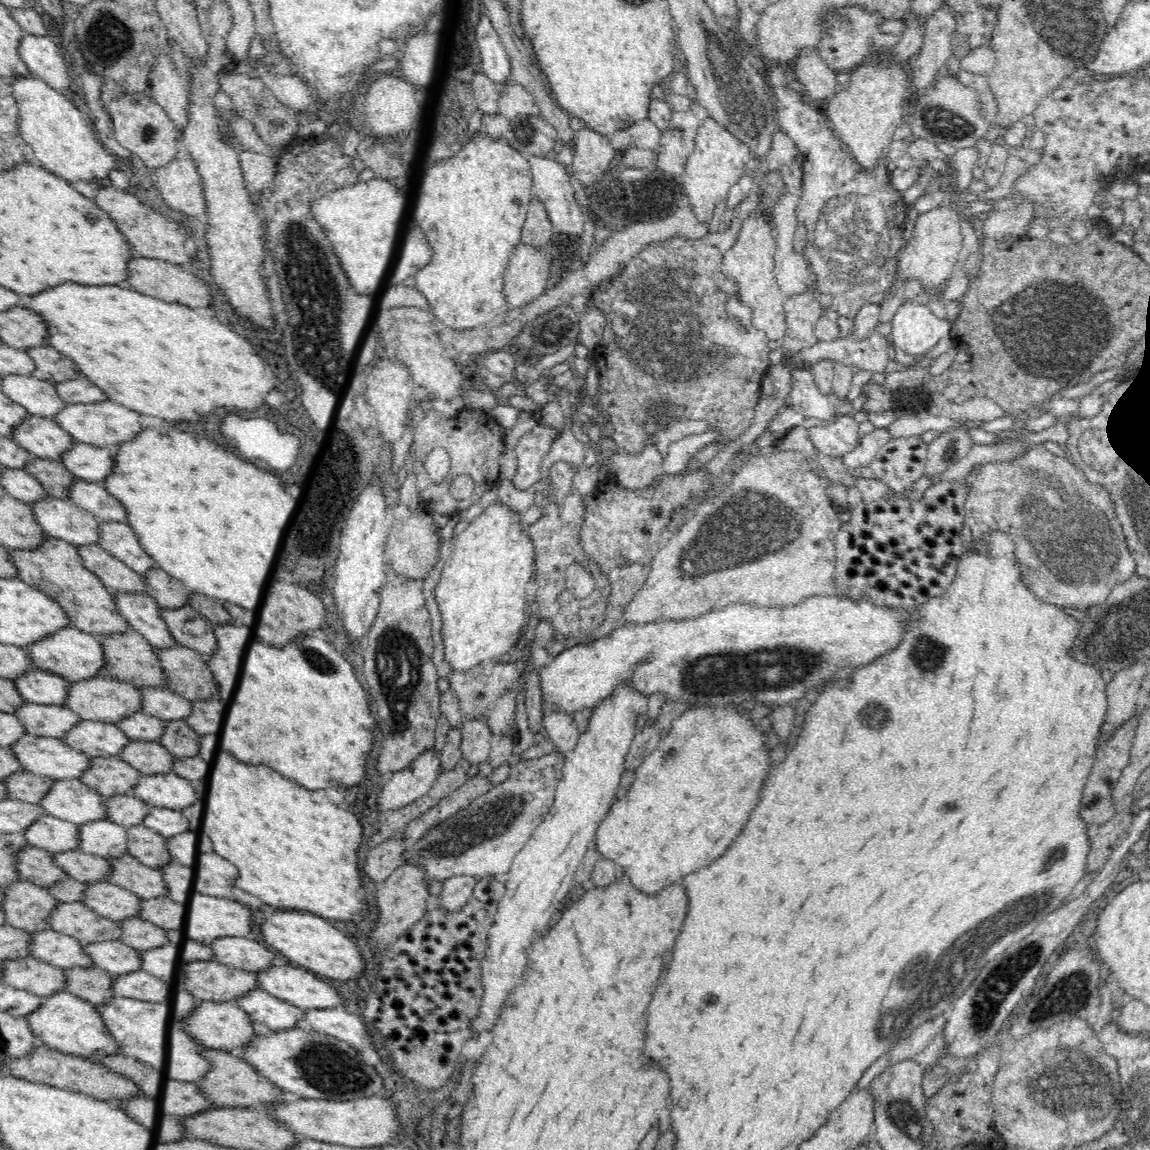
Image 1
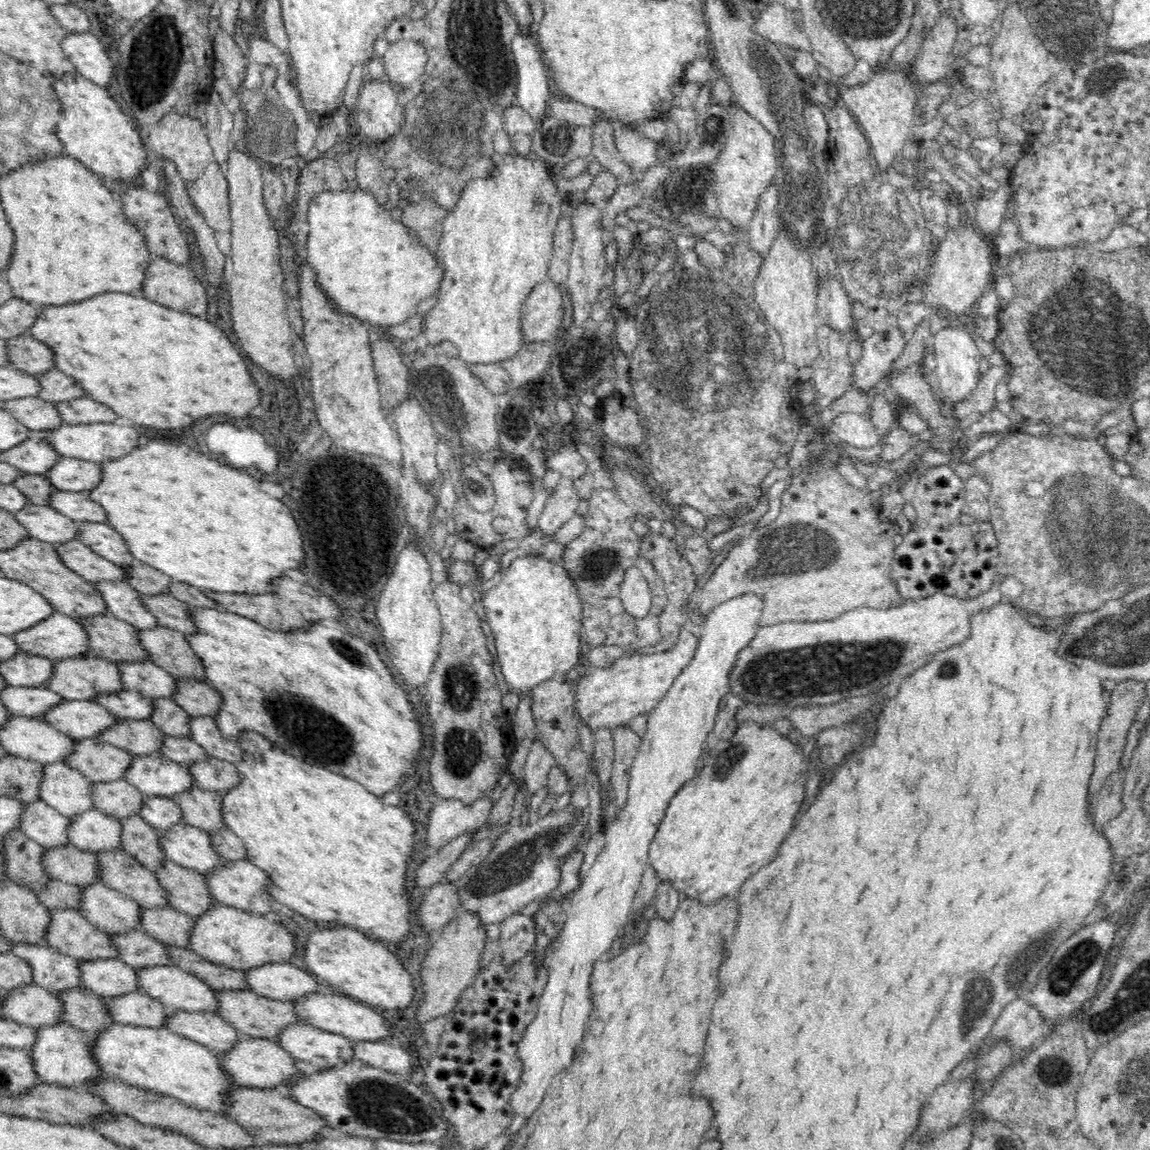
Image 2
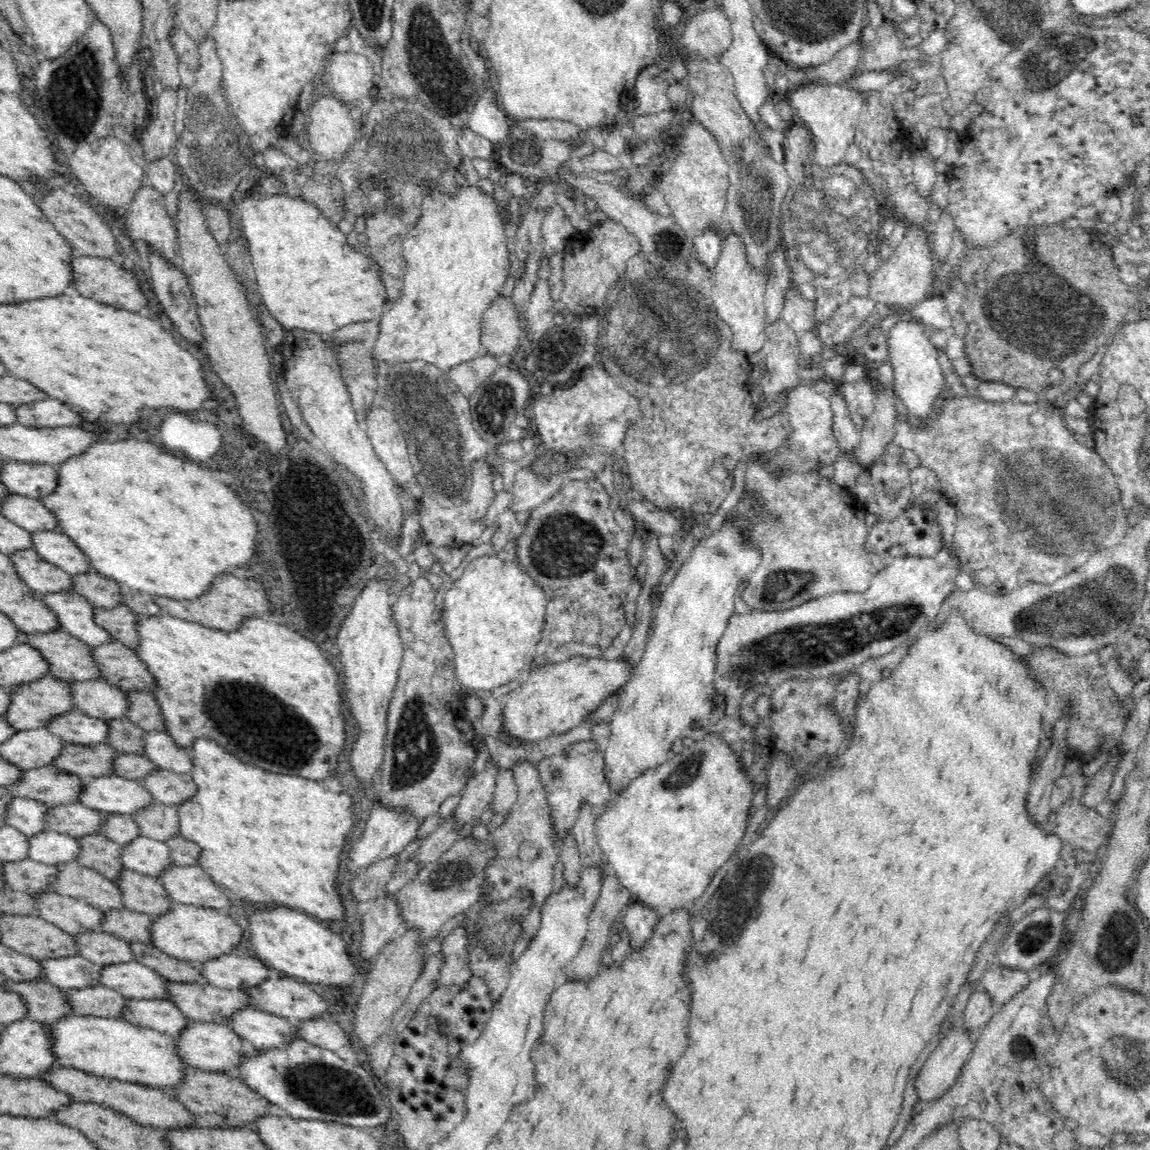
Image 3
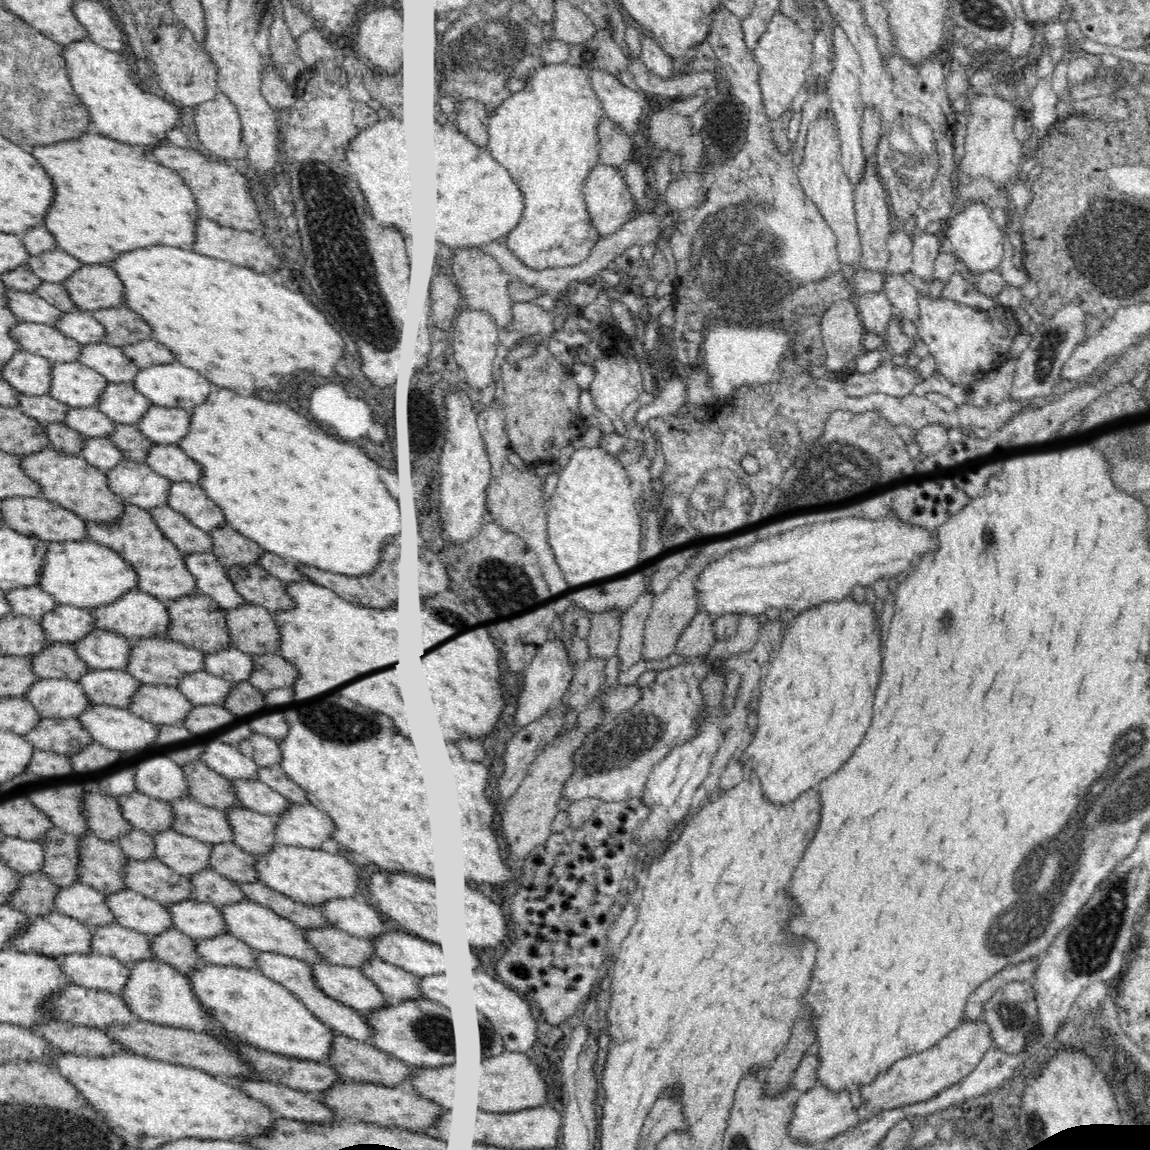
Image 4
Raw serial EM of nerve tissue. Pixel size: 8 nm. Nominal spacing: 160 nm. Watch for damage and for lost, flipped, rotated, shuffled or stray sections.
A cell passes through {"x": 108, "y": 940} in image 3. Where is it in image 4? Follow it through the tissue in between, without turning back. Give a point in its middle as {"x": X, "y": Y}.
{"x": 208, "y": 887}

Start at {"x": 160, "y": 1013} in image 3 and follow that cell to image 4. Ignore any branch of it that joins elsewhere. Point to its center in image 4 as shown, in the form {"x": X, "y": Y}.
{"x": 296, "y": 974}

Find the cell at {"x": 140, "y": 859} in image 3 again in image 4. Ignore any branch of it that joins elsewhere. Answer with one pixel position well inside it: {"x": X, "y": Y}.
{"x": 256, "y": 796}

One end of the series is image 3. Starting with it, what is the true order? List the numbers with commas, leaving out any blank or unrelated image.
3, 2, 1, 4

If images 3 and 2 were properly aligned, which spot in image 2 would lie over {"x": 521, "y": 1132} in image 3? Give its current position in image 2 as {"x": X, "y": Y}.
{"x": 550, "y": 1136}

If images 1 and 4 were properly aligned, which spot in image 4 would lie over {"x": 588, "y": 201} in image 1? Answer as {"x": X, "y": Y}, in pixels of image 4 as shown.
{"x": 660, "y": 131}

